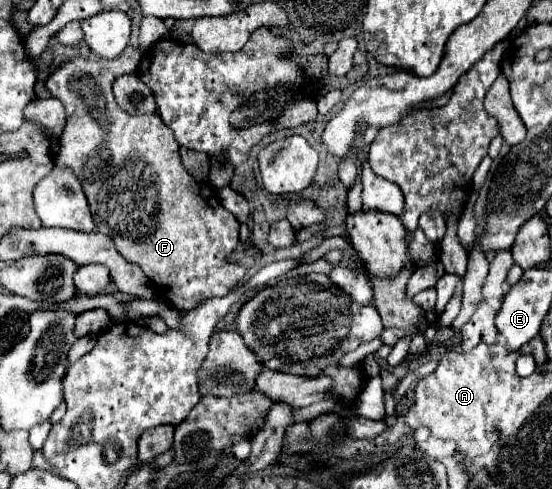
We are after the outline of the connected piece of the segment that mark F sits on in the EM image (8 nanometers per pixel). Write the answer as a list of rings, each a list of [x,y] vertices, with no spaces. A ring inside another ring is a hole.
[[[130,45],[110,61],[72,59],[66,65],[60,65],[60,71],[48,79],[46,87],[64,103],[68,115],[56,163],[72,169],[80,179],[96,229],[114,241],[118,253],[126,261],[142,267],[164,301],[172,303],[178,311],[190,311],[194,305],[200,305],[200,301],[224,297],[244,279],[246,267],[226,261],[226,255],[230,255],[240,241],[240,223],[220,205],[212,187],[206,185],[206,197],[202,195],[200,183],[194,181],[180,161],[180,145],[176,143],[172,129],[166,127],[158,113],[130,115],[118,109],[112,83],[122,73],[136,73],[140,57],[142,51]]]

